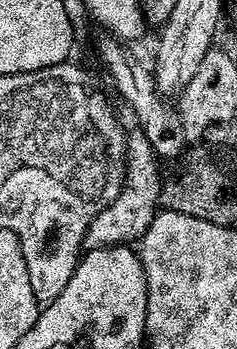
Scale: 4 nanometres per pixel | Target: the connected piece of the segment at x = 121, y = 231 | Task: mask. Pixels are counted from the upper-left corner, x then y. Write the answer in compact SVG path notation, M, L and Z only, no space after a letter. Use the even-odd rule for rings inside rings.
M135 134L125 144L125 185L121 193L98 211L85 231L83 240L89 248L112 248L115 244L128 245L140 241L147 226L159 211L159 197L163 175L157 169L159 157L153 151L145 135ZM106 207L106 208L105 208ZM133 240L133 241L129 241Z

